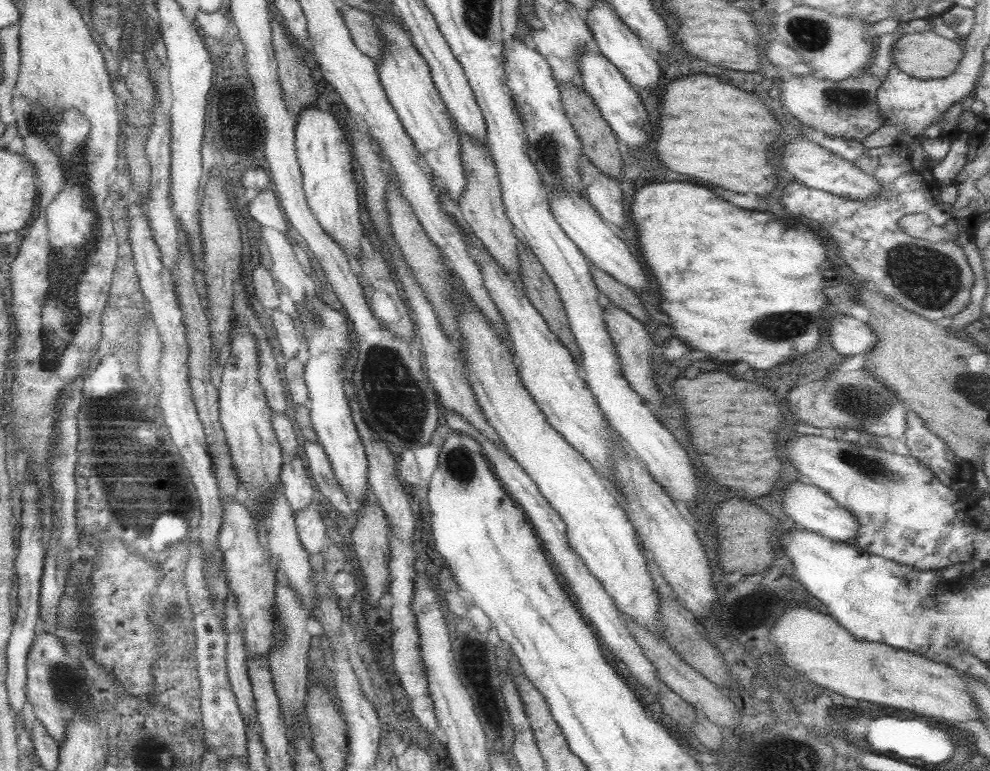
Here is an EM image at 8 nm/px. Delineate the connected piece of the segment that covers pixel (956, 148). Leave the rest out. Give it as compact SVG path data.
M962 131L956 140L951 142L947 154L932 168L932 177L939 185L951 184L965 162L968 150L969 133Z

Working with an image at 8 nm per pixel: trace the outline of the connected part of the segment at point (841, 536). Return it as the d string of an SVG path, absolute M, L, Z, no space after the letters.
M799 481L785 483L785 488L780 488L783 498L781 498L781 511L785 516L793 520L795 529L807 530L832 540L833 542L848 543L857 536L857 519L853 513L837 504L827 493L820 488L803 484Z

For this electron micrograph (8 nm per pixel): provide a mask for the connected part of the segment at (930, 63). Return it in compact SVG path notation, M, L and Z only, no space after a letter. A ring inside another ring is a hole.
M932 30L903 34L893 42L891 48L891 62L897 70L919 80L929 80L937 77L949 76L963 54L962 45L956 40L949 40L937 36Z

